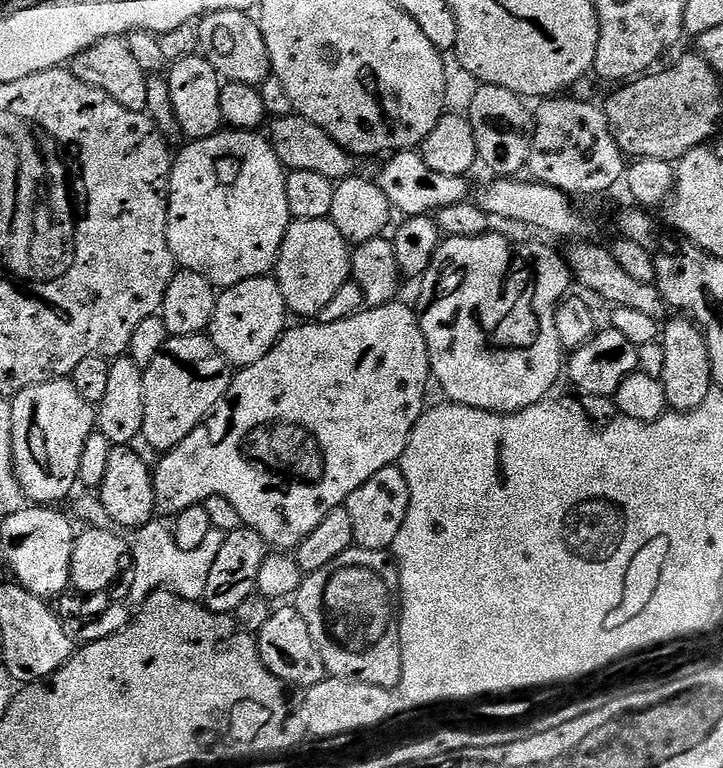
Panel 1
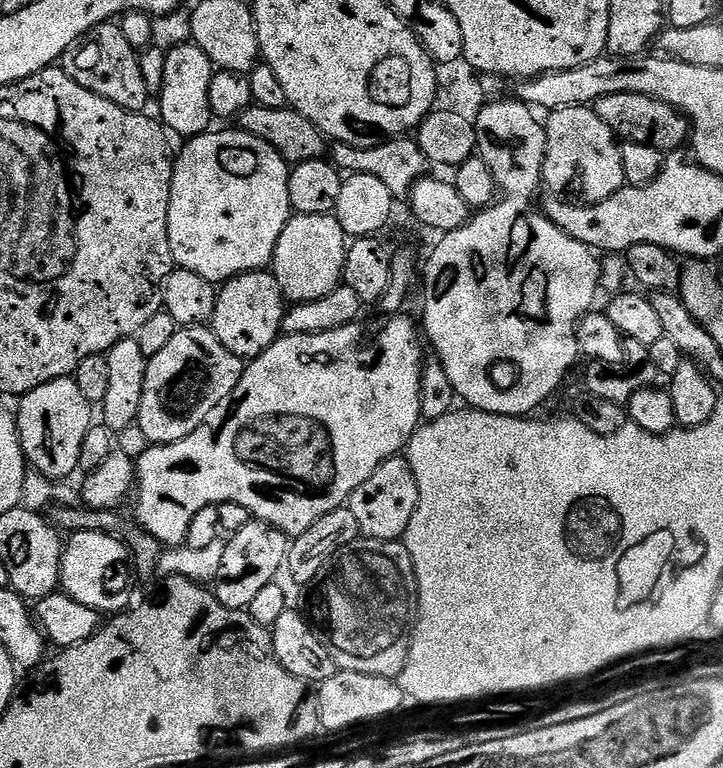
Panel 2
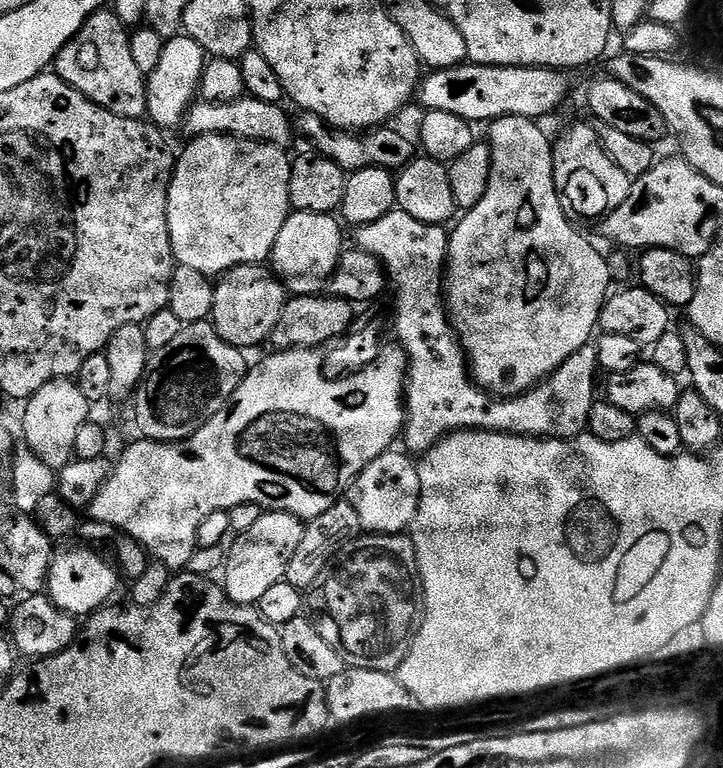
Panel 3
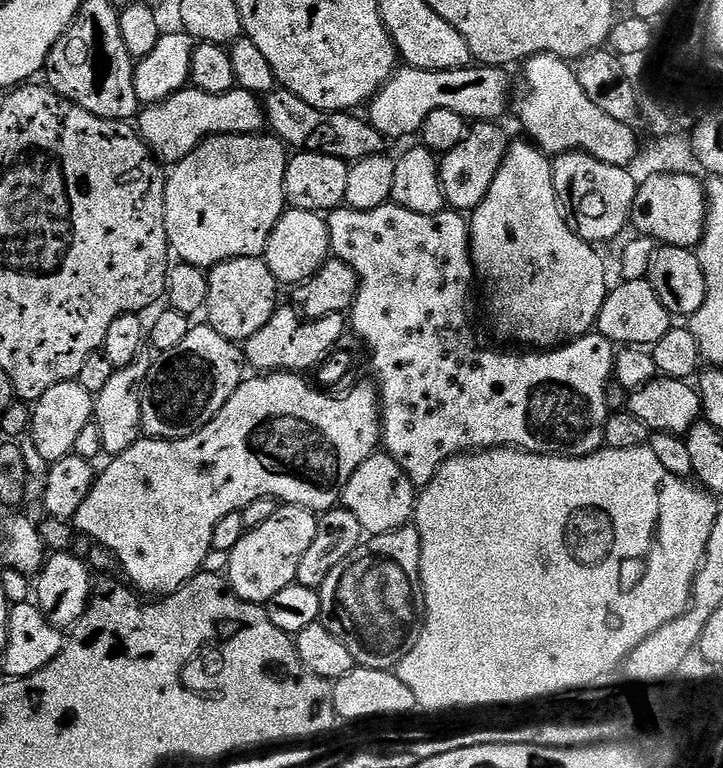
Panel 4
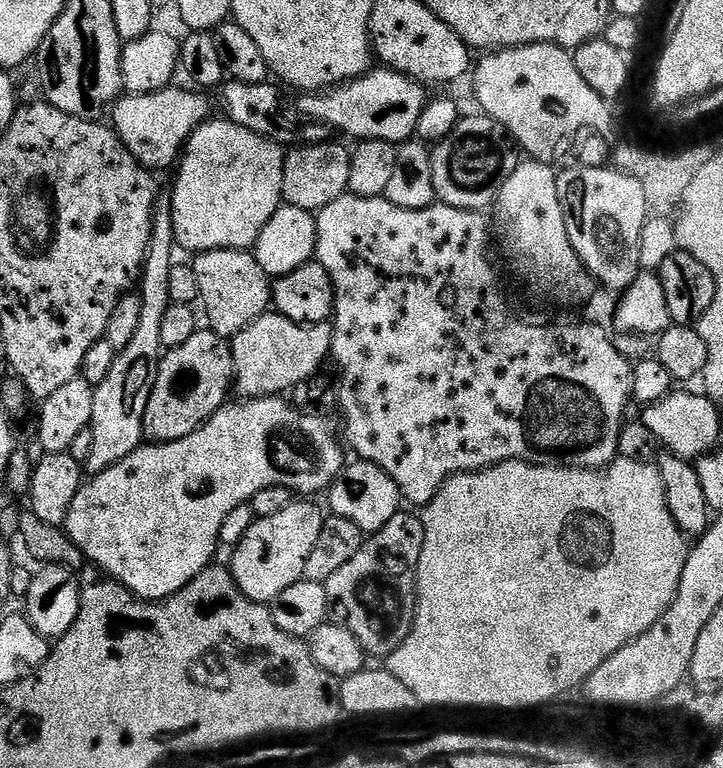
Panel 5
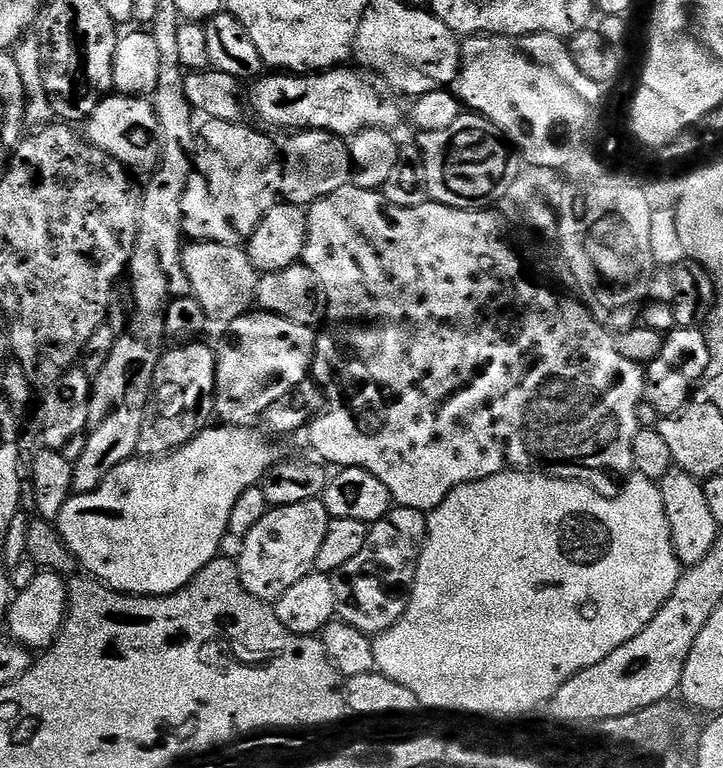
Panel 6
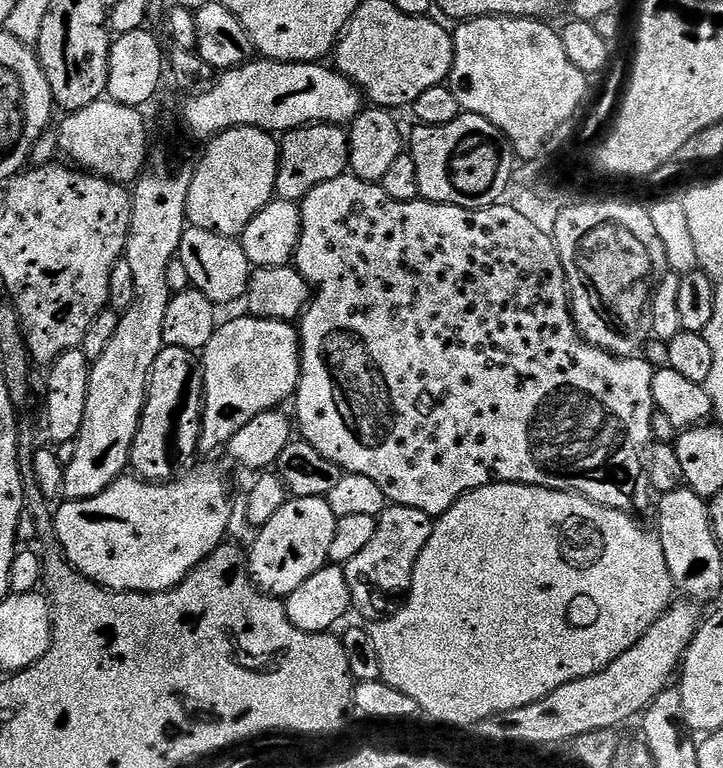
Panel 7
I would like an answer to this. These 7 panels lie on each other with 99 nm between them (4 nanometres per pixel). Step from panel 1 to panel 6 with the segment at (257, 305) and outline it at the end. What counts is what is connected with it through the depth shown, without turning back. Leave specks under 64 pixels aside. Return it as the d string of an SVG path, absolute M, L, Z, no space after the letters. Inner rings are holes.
M198 240L189 243L182 252L182 272L187 276L192 287L191 295L202 306L204 313L208 315L209 321L216 320L221 326L227 326L232 321L253 311L256 304L256 291L261 273L250 262L247 251L239 244L219 244L209 240Z

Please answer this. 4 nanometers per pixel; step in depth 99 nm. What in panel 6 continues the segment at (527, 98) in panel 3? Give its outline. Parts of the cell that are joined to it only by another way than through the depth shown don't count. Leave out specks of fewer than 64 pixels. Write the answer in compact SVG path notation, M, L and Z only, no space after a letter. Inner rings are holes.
M341 66L327 72L307 74L264 74L251 88L251 111L253 108L266 123L276 128L317 128L333 132L335 136L351 138L371 128L396 130L406 120L405 101L381 76L359 66Z

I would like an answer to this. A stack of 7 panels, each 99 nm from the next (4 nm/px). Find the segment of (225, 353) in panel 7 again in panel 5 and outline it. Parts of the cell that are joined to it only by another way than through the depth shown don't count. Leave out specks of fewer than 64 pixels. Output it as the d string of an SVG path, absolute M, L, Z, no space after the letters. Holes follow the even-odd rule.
M275 310L265 312L246 330L231 337L235 391L240 391L244 398L280 396L291 393L299 384L307 384L317 375L320 363L329 359L332 330L331 323L299 324Z

